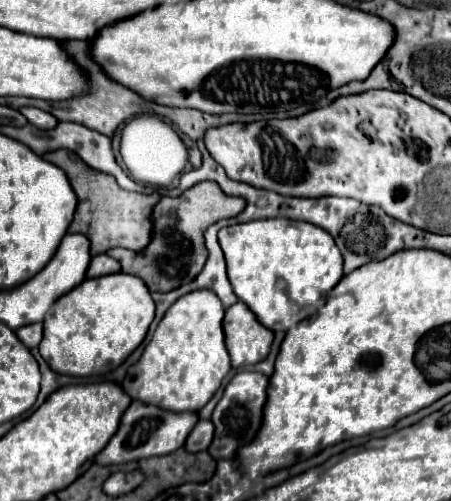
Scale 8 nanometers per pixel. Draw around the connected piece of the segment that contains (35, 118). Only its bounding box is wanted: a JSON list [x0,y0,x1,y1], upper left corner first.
[20,107,58,129]

